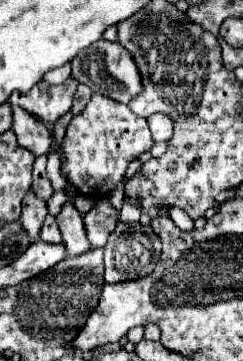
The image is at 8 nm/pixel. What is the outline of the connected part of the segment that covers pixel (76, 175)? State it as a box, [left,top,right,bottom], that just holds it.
[62,93,154,199]

